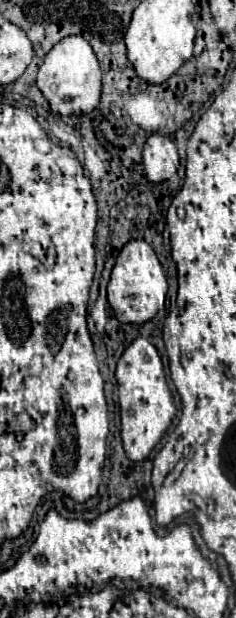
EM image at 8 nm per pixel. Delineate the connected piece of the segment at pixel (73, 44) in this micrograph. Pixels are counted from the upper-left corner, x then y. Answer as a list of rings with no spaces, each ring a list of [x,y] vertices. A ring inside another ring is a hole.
[[[67,36],[47,52],[37,74],[37,86],[51,104],[53,112],[61,116],[87,114],[99,106],[101,76],[99,60],[89,42],[83,36]]]

